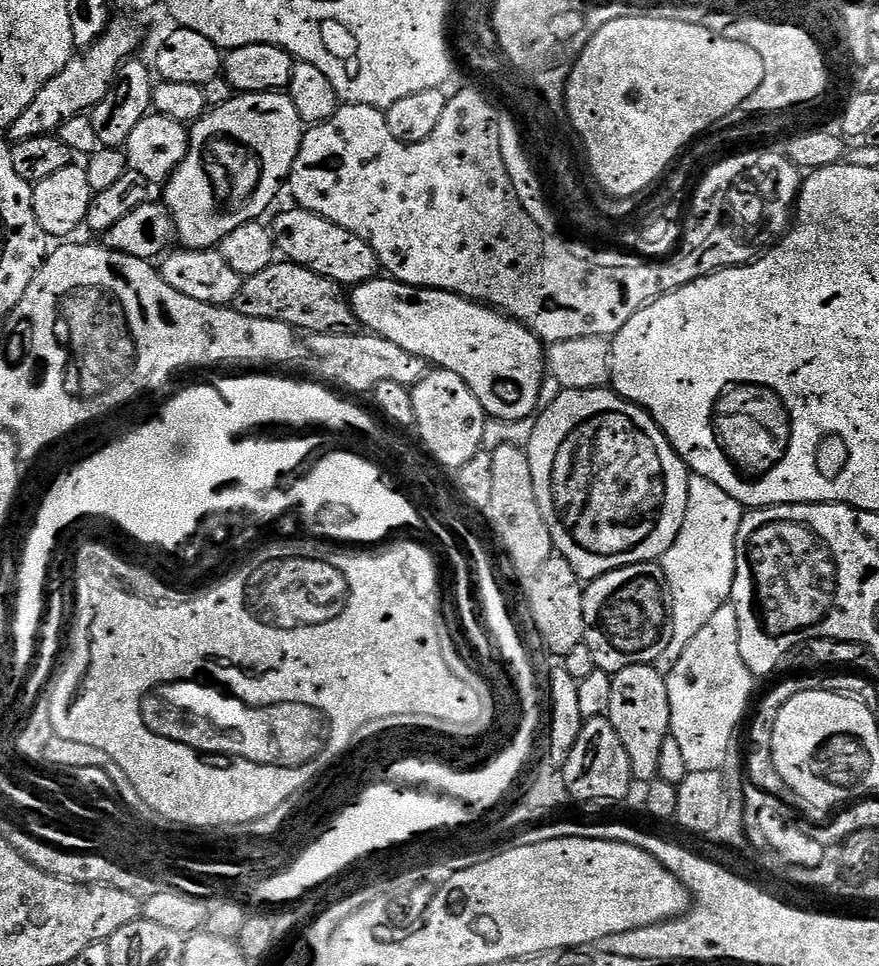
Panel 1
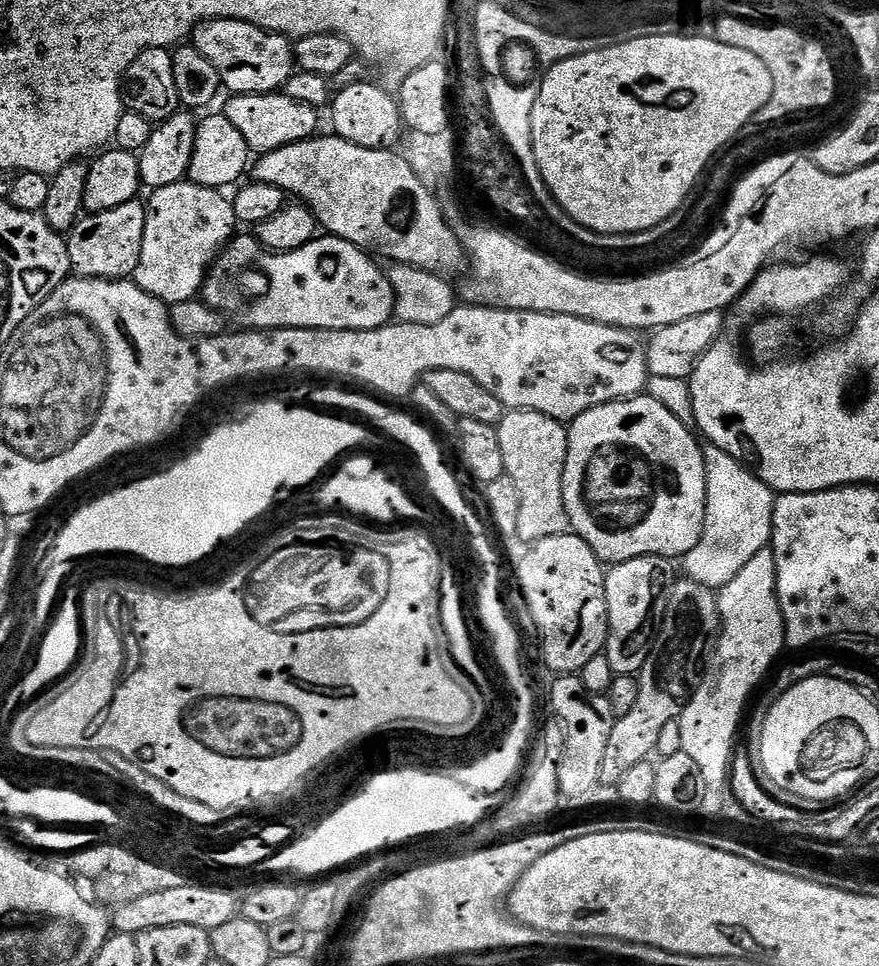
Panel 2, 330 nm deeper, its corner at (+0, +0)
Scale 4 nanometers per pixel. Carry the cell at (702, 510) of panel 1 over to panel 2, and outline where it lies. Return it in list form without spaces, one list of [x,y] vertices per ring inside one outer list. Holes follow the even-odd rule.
[[[746,464],[732,467],[736,468],[709,466],[706,470],[706,522],[702,538],[682,558],[683,575],[713,590],[724,588],[758,550],[769,547],[772,538],[776,496]]]

